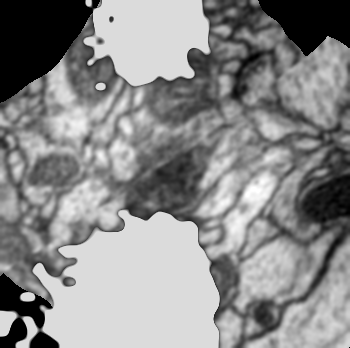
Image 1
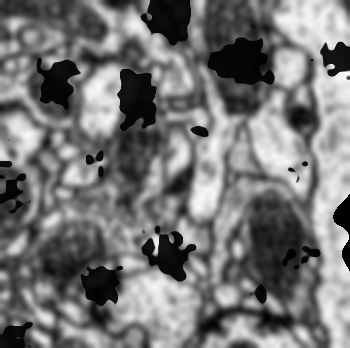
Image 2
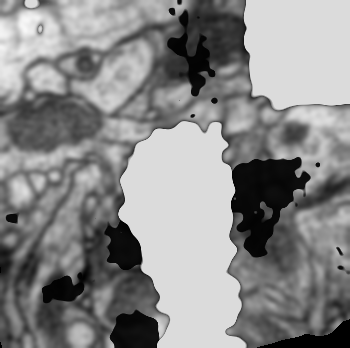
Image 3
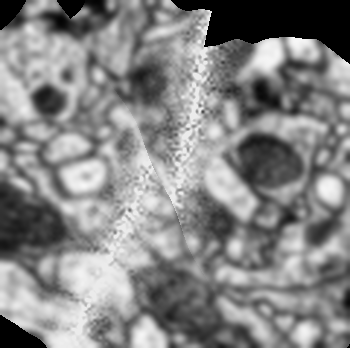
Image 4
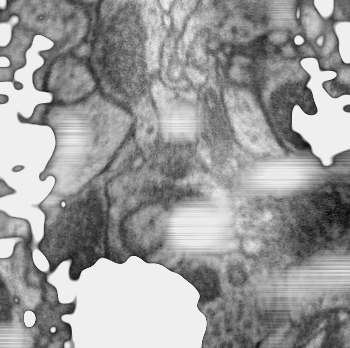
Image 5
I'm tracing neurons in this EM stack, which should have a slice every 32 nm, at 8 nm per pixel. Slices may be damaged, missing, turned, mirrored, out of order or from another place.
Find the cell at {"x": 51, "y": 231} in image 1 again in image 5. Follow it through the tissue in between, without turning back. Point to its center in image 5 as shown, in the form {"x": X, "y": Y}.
{"x": 251, "y": 130}

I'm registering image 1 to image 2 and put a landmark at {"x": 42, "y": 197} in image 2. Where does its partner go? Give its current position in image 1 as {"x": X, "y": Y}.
{"x": 116, "y": 101}

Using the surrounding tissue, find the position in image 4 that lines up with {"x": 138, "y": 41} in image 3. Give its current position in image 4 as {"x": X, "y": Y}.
{"x": 63, "y": 283}

